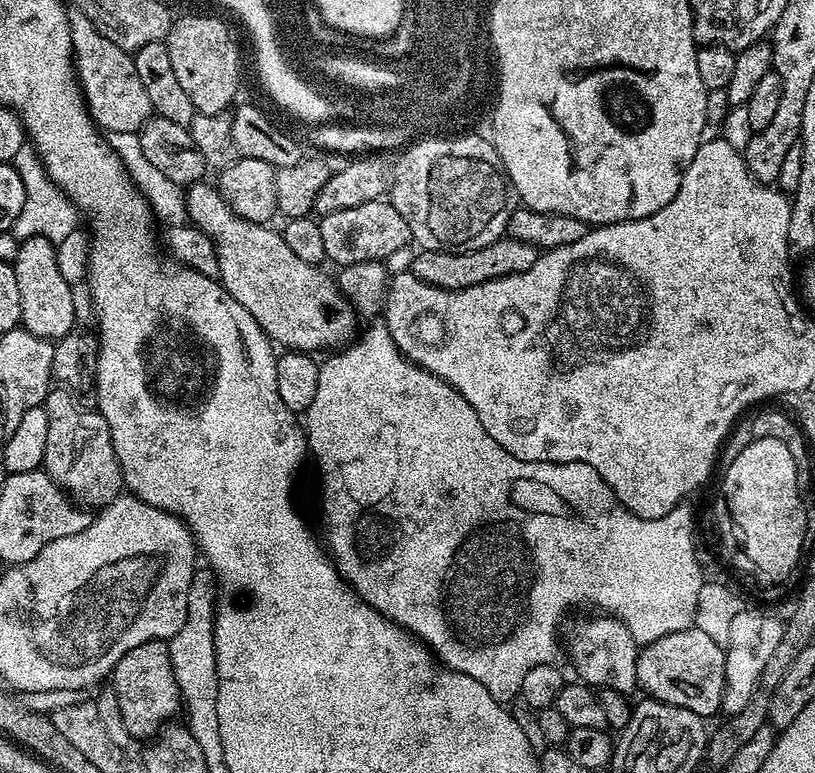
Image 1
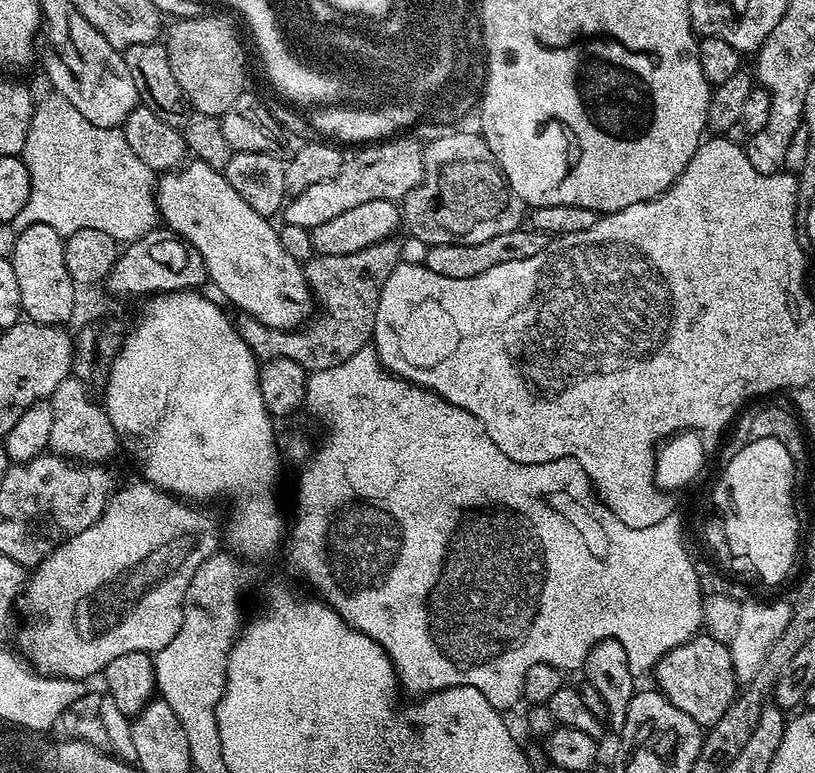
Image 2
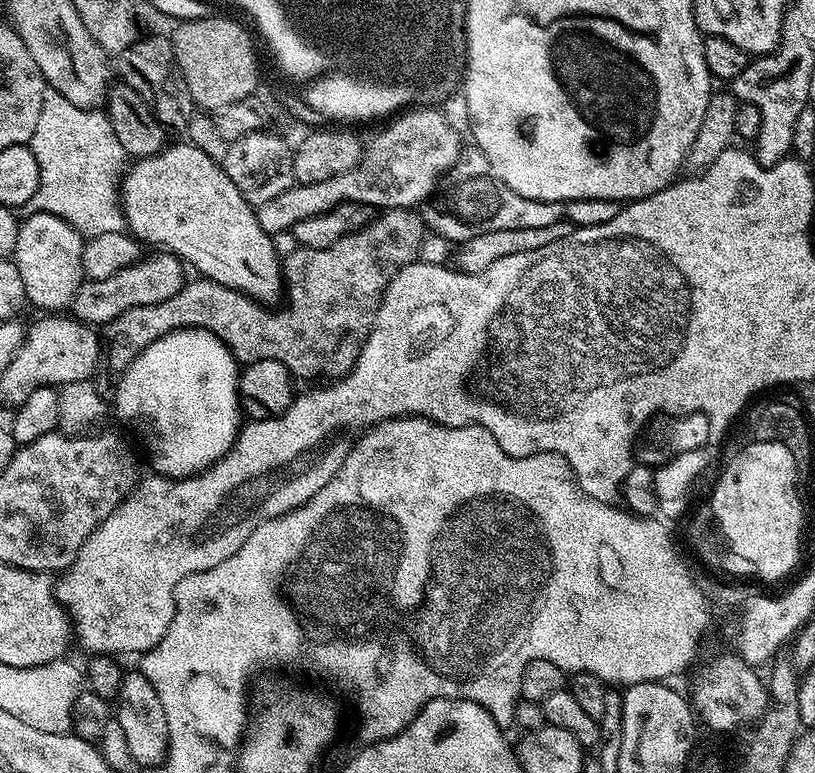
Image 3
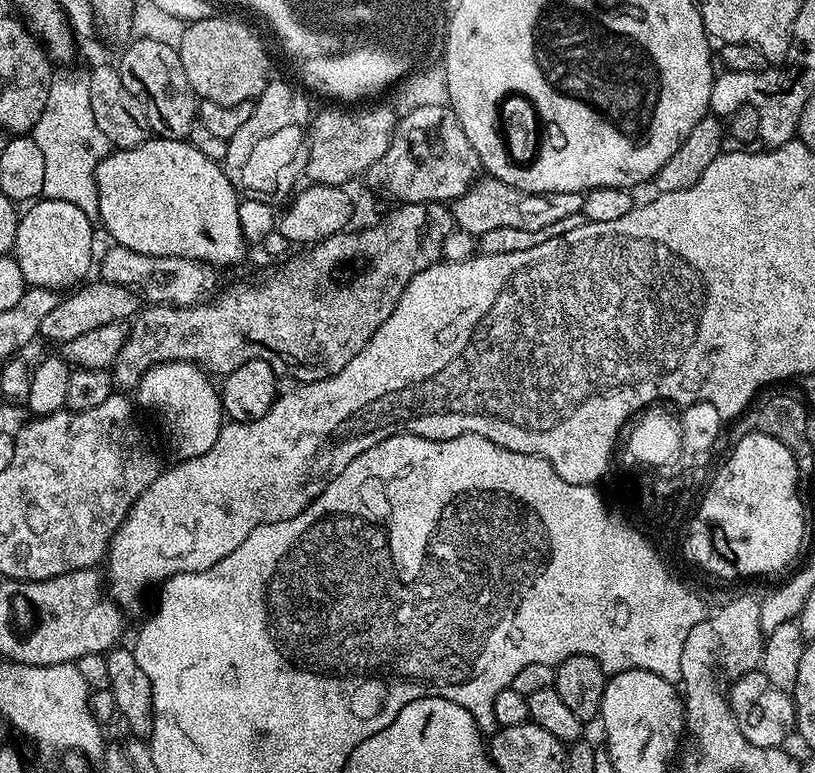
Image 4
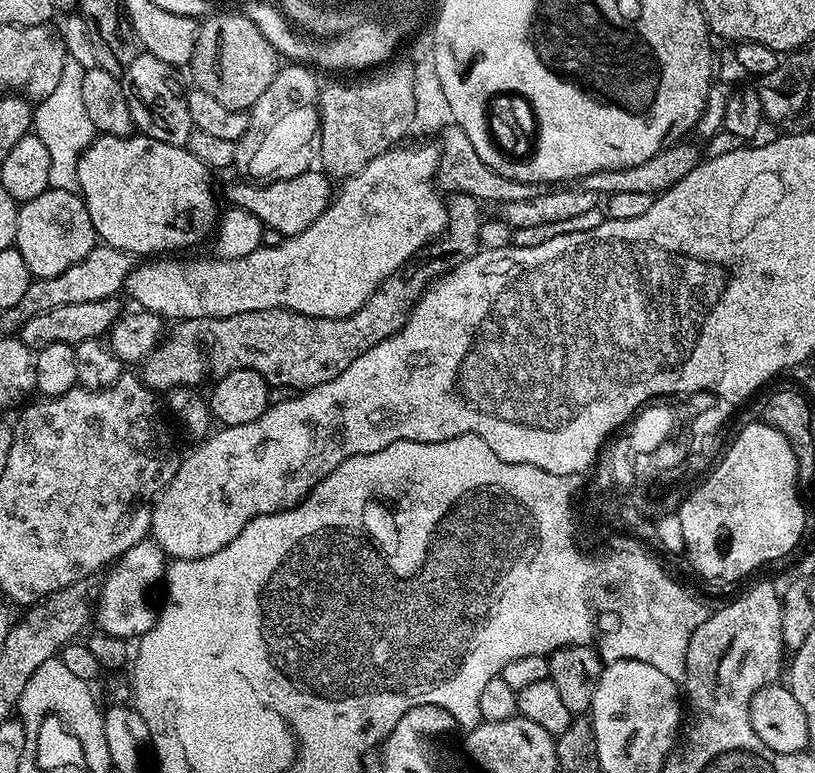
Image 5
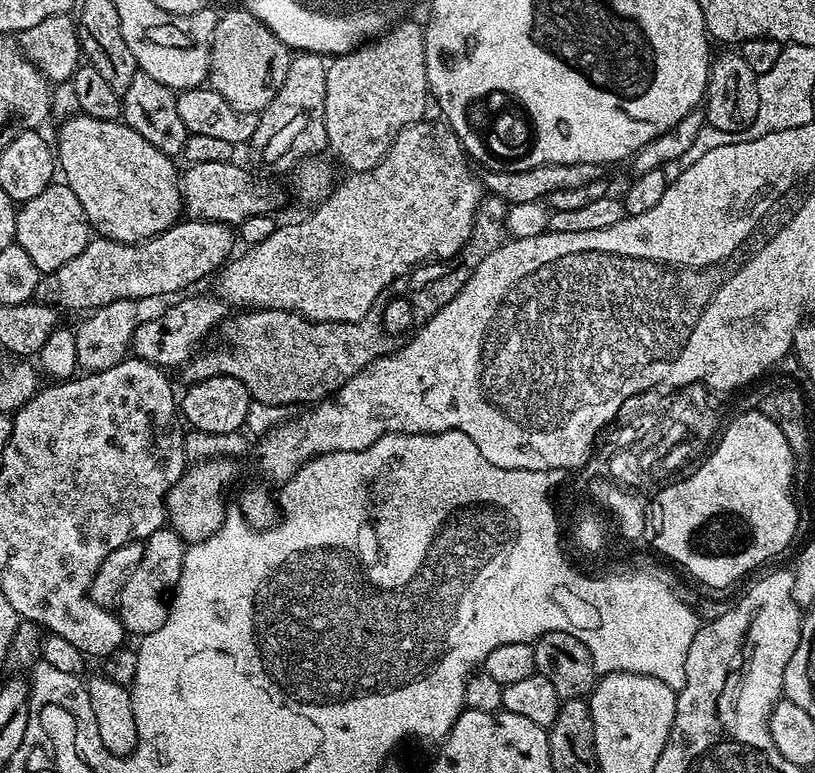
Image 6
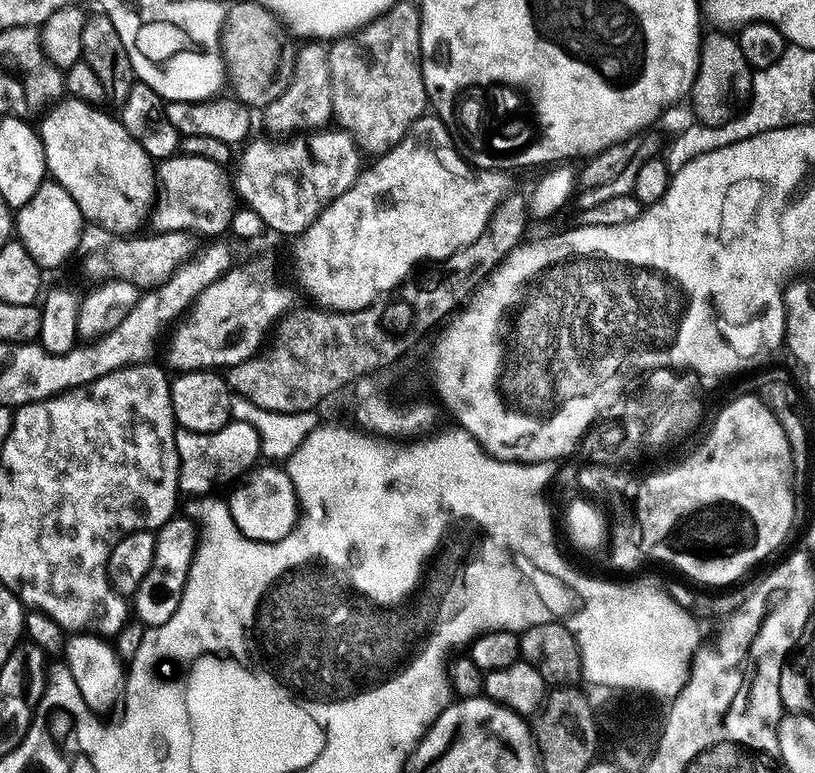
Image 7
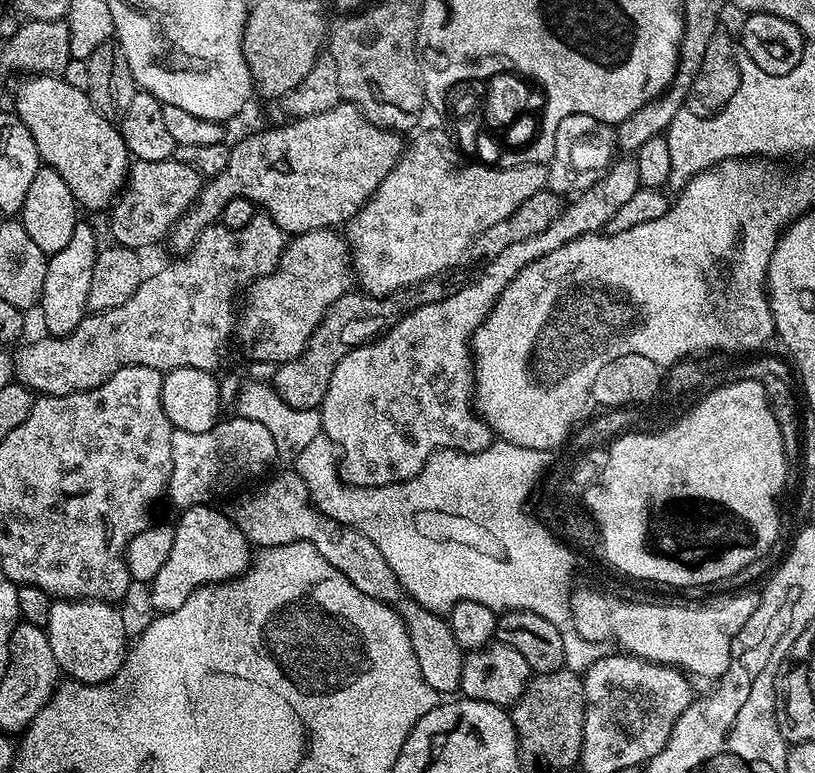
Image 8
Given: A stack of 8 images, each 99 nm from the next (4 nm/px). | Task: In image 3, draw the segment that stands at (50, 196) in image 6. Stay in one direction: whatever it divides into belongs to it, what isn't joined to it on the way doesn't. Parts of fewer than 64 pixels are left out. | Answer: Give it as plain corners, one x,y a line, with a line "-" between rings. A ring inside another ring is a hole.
39,212
20,220
14,259
33,309
41,308
39,311
44,314
60,314
71,305
74,294
78,294
78,286
86,279
82,270
84,242
85,237
74,230
74,226
54,214

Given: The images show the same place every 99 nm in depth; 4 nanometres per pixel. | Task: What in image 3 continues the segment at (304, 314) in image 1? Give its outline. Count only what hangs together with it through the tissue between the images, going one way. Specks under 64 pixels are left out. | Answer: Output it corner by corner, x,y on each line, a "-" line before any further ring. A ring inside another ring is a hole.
181,142
173,148
165,146
156,156
137,159
125,171
120,185
120,203
127,231
137,241
145,245
156,244
152,246
179,256
185,265
192,267
193,264
201,277
238,290
265,306
275,305
281,299
284,282
282,258
274,250
272,238
262,226
258,226
256,208
242,198
238,186
230,182
223,167
193,144

